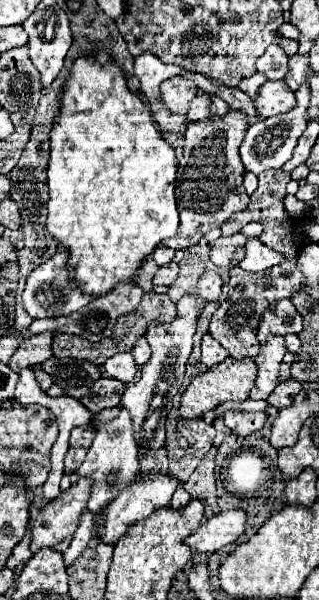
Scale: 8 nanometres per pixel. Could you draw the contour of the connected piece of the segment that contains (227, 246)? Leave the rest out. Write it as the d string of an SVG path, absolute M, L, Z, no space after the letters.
M235 233L235 235L229 235L229 237L219 237L217 241L213 241L209 247L209 259L213 263L217 263L217 267L221 271L231 271L233 269L233 255L239 247L243 247L247 243L247 237L243 233Z

